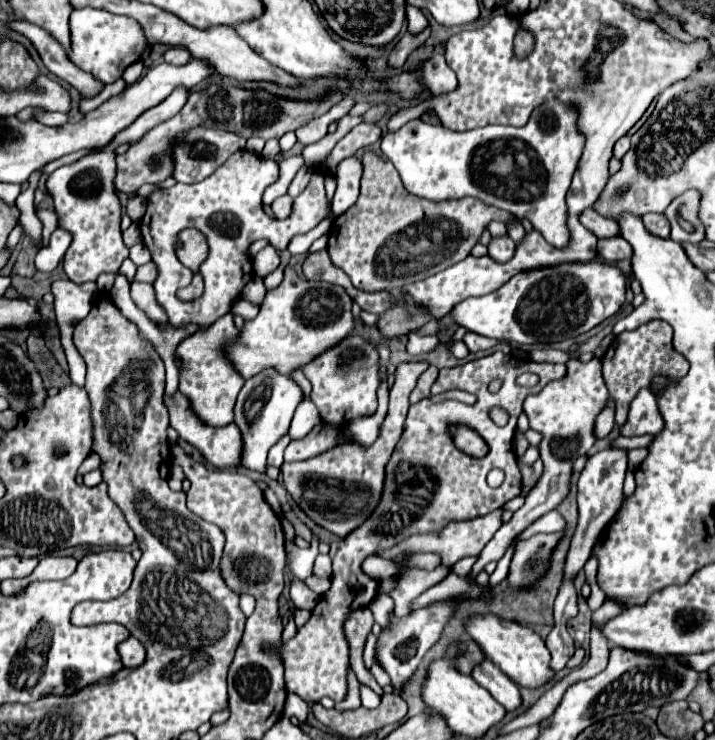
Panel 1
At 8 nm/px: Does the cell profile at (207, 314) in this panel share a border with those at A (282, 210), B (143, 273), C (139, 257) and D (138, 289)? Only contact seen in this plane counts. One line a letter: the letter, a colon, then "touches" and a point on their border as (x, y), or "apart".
A: touches (289, 215)
B: touches (157, 270)
C: touches (148, 250)
D: touches (159, 303)

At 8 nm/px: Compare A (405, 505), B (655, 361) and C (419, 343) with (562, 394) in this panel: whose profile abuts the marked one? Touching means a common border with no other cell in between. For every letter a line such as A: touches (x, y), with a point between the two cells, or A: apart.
A: touches (544, 387)
B: touches (604, 380)
C: apart

